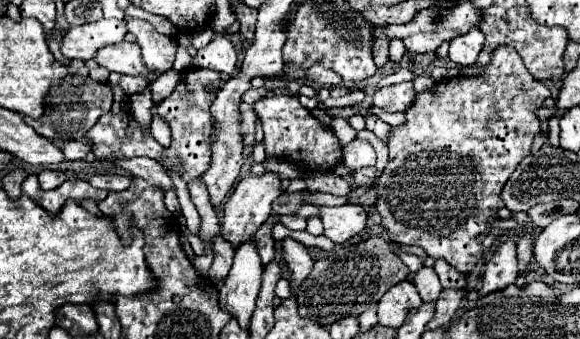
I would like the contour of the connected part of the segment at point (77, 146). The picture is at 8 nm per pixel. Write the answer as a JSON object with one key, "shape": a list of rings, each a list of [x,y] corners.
{"shape":[[[67,141],[59,145],[61,151],[65,153],[67,161],[75,161],[75,159],[85,159],[85,155],[91,151],[91,147],[83,141]]]}

